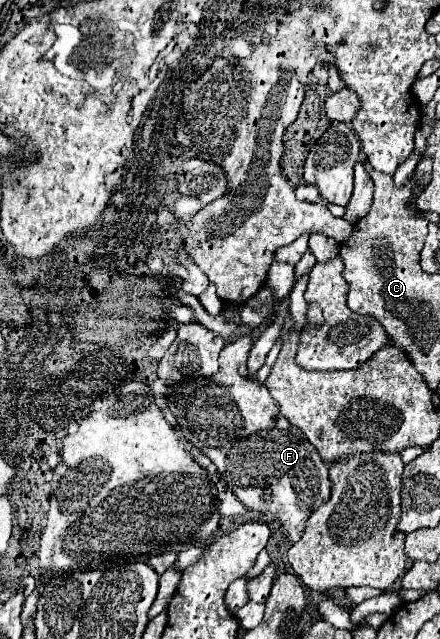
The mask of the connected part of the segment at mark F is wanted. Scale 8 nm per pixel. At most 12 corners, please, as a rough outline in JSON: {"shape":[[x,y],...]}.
{"shape":[[238,374],[164,382],[172,426],[294,544],[330,498],[328,466]]}

